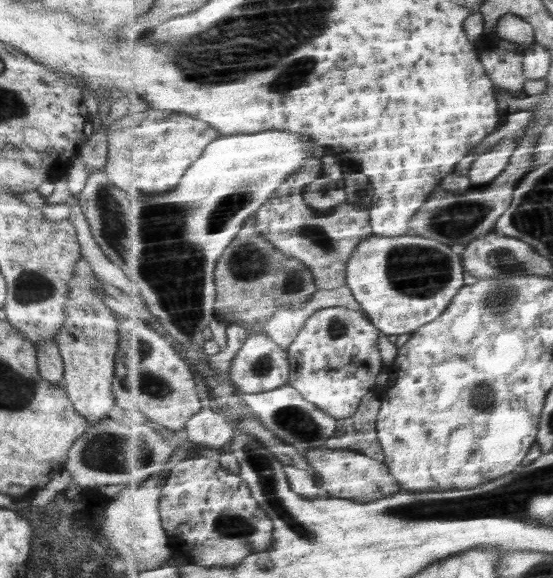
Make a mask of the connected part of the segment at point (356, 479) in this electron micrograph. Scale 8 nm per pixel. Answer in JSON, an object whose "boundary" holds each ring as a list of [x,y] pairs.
{"boundary":[[[314,448],[306,453],[308,461],[316,469],[317,476],[321,478],[321,487],[323,495],[354,499],[360,502],[372,502],[378,499],[398,494],[404,490],[400,481],[392,474],[390,466],[380,460],[376,460],[367,454],[340,449]]]}

